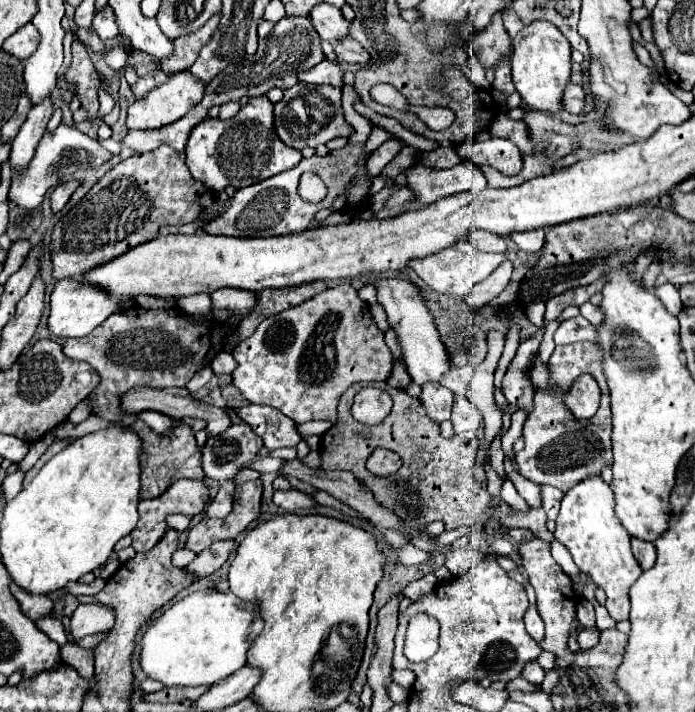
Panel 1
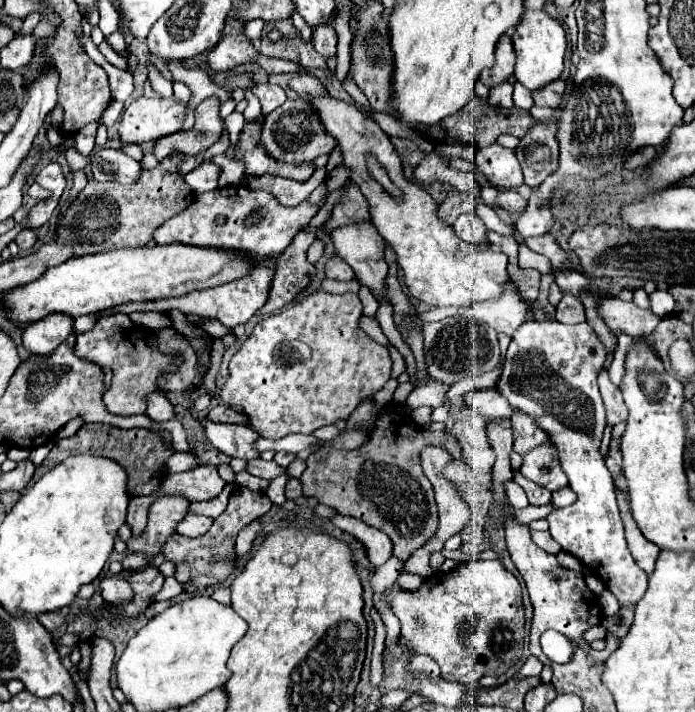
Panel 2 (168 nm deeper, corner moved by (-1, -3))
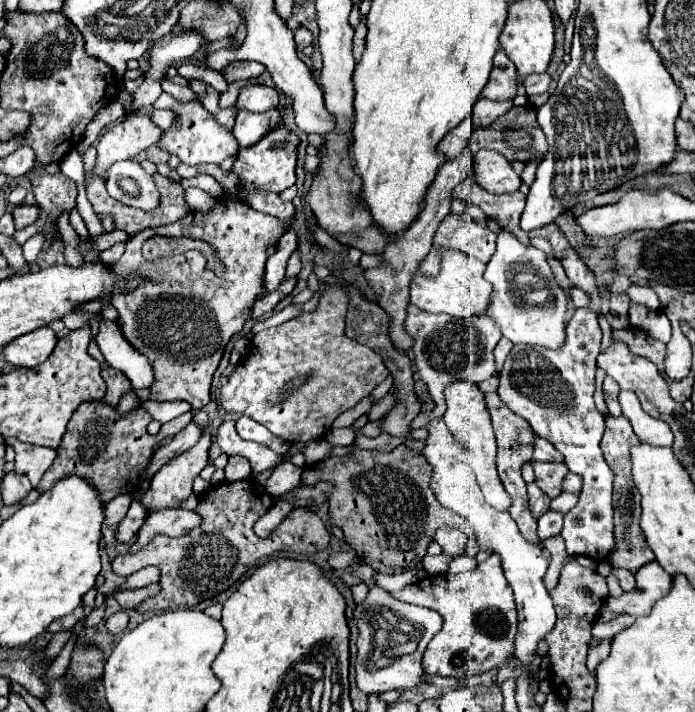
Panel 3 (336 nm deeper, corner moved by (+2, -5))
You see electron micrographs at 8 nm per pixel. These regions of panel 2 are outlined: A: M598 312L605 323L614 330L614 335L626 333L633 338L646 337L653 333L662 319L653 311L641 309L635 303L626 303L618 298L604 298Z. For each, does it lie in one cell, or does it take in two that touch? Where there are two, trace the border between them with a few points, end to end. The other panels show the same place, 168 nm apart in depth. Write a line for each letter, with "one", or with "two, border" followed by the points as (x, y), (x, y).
A: one

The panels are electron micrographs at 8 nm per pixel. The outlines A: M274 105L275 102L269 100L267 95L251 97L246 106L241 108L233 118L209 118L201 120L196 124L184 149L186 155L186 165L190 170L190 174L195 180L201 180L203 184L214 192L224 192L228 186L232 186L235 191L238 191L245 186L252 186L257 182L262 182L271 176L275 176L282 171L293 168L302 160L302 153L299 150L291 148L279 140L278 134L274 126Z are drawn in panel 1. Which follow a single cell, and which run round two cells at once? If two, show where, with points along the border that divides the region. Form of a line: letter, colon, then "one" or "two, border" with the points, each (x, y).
A: one

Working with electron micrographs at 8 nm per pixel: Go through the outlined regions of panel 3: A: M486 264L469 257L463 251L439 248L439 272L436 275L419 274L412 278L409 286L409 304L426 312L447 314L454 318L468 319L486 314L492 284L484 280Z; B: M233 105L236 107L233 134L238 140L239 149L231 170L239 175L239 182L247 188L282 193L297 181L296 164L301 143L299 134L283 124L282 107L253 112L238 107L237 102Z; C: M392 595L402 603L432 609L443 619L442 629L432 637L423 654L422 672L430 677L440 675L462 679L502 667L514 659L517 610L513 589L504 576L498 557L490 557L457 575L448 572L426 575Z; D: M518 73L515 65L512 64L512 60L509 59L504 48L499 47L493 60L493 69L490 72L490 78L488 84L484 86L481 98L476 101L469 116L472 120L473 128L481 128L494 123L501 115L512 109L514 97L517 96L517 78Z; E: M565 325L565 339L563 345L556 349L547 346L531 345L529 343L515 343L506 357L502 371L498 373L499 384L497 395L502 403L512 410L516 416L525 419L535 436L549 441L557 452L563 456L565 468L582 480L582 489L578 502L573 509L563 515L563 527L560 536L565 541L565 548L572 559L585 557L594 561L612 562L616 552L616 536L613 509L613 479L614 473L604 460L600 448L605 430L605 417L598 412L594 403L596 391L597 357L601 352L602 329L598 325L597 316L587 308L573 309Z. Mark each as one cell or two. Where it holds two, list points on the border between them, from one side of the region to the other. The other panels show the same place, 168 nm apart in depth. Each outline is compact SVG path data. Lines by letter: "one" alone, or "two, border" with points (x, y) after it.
A: one
B: two, border (282, 123), (279, 122), (252, 144), (239, 148)
C: one
D: two, border (481, 97), (484, 96), (498, 100), (507, 98), (511, 100)
E: one

